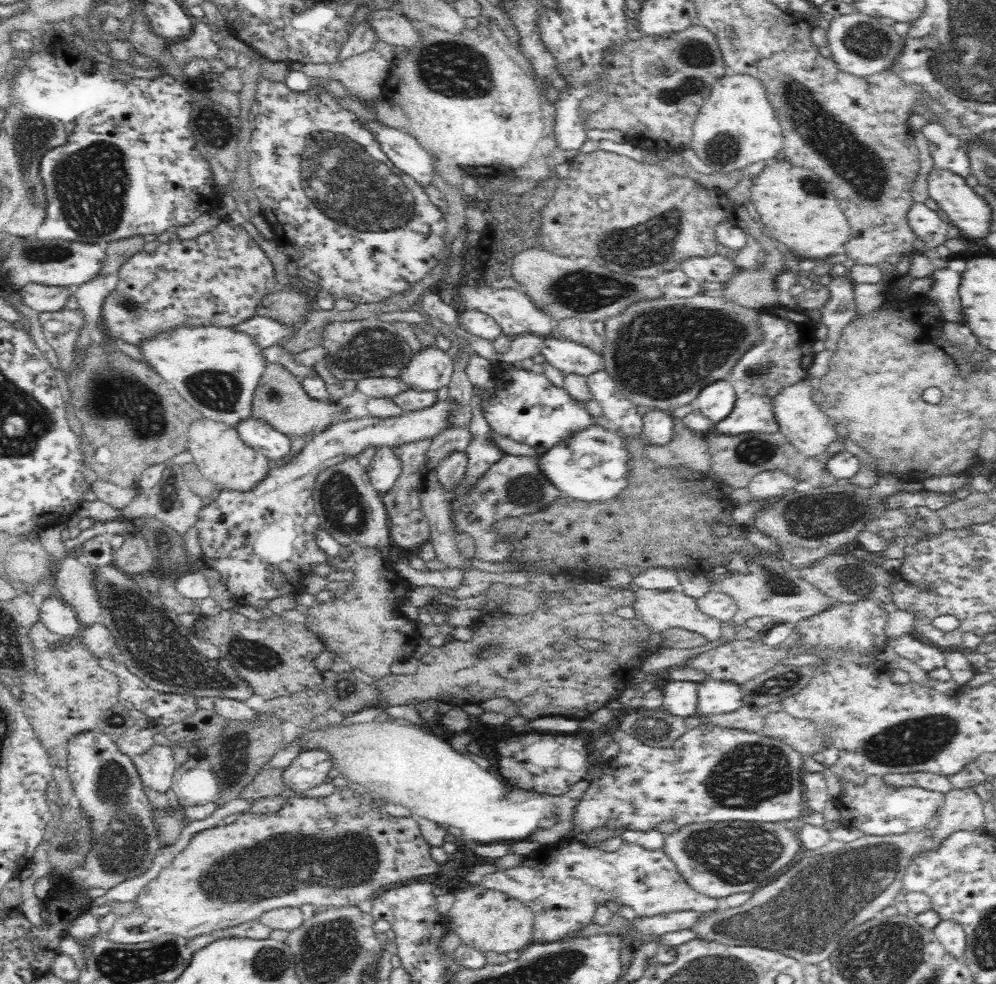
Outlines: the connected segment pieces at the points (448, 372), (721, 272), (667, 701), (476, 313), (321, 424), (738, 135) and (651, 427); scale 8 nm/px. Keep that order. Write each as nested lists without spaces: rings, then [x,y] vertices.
[[[433,343],[421,345],[415,349],[400,379],[412,385],[417,391],[434,390],[448,386],[453,375],[452,358]]]
[[[720,253],[709,257],[694,257],[683,260],[678,268],[699,283],[719,282],[724,284],[739,271],[734,260]]]
[[[692,678],[690,681],[671,681],[663,688],[663,710],[676,716],[699,715],[699,680]]]
[[[462,308],[457,311],[456,320],[458,330],[471,335],[472,338],[480,337],[491,344],[502,337],[502,327],[492,316],[480,311],[480,309]]]
[[[268,363],[260,384],[256,387],[253,401],[252,418],[272,426],[277,432],[297,440],[308,434],[318,435],[341,420],[350,417],[354,409],[349,409],[348,402],[336,400],[317,400],[306,393],[304,385],[296,378],[295,368],[286,365]]]
[[[728,73],[713,83],[710,94],[704,99],[692,122],[692,134],[687,148],[690,148],[706,166],[710,166],[714,177],[727,176],[758,161],[772,161],[781,152],[782,136],[772,106],[765,94],[763,84],[753,76]]]
[[[645,409],[641,411],[643,439],[652,445],[668,445],[675,436],[674,415],[666,414],[659,409]]]

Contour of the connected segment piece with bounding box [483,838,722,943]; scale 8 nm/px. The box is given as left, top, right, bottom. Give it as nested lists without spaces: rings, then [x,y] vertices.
[[[549,838],[548,841],[543,841],[537,850],[526,855],[519,866],[506,869],[494,867],[495,871],[491,870],[492,865],[489,866],[489,874],[484,876],[483,887],[518,900],[532,912],[534,916],[532,937],[537,943],[561,941],[591,930],[596,910],[608,902],[615,902],[618,907],[630,906],[640,919],[686,910],[715,912],[722,906],[722,901],[691,888],[664,848],[648,849],[626,841],[606,848],[590,847],[574,839],[554,842],[553,838]]]

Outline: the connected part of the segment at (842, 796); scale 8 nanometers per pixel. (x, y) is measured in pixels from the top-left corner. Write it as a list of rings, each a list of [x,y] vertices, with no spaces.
[[[869,776],[861,784],[832,780],[834,786],[833,800],[839,809],[841,823],[860,829],[865,834],[886,836],[902,835],[912,830],[926,828],[934,816],[945,805],[945,792],[933,791],[919,786],[890,788],[881,781],[881,776]]]

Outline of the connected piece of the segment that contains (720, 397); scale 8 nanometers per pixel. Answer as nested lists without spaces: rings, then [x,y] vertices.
[[[726,379],[717,380],[701,390],[692,407],[710,418],[712,423],[722,423],[731,416],[736,400],[734,387]]]

